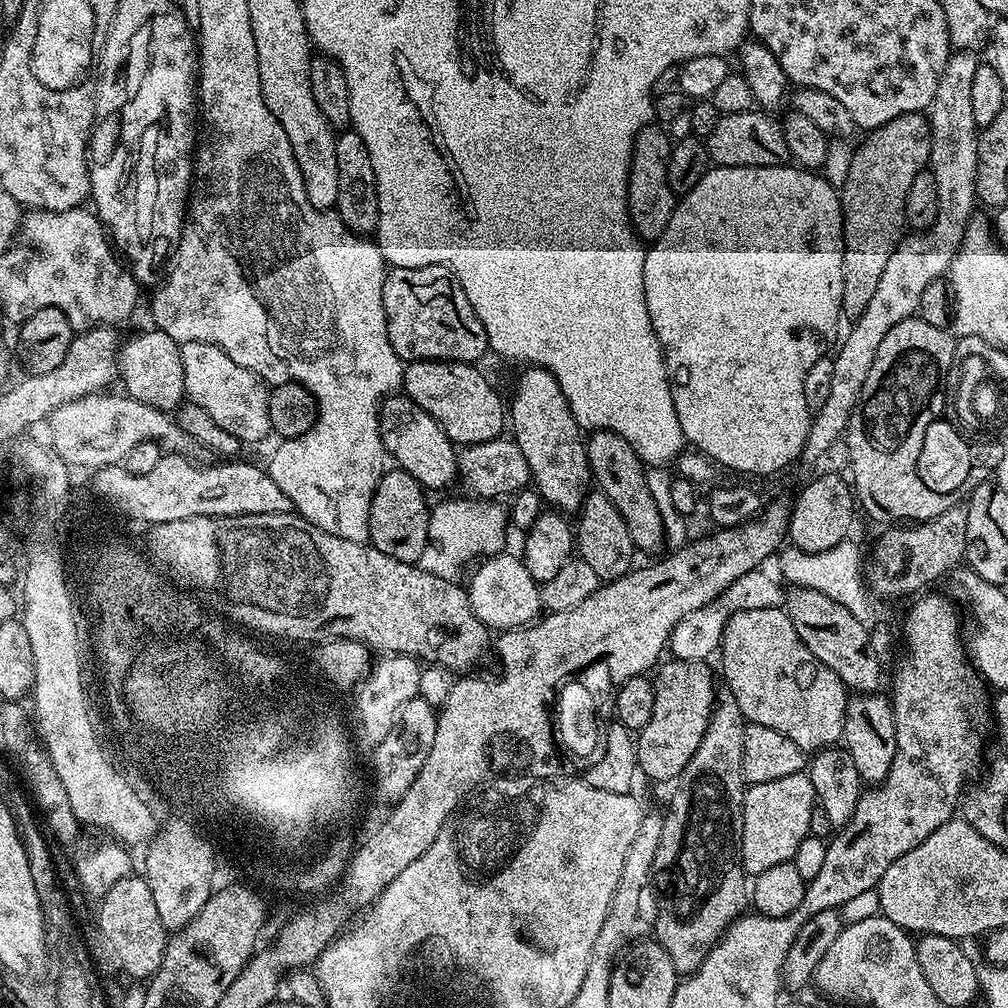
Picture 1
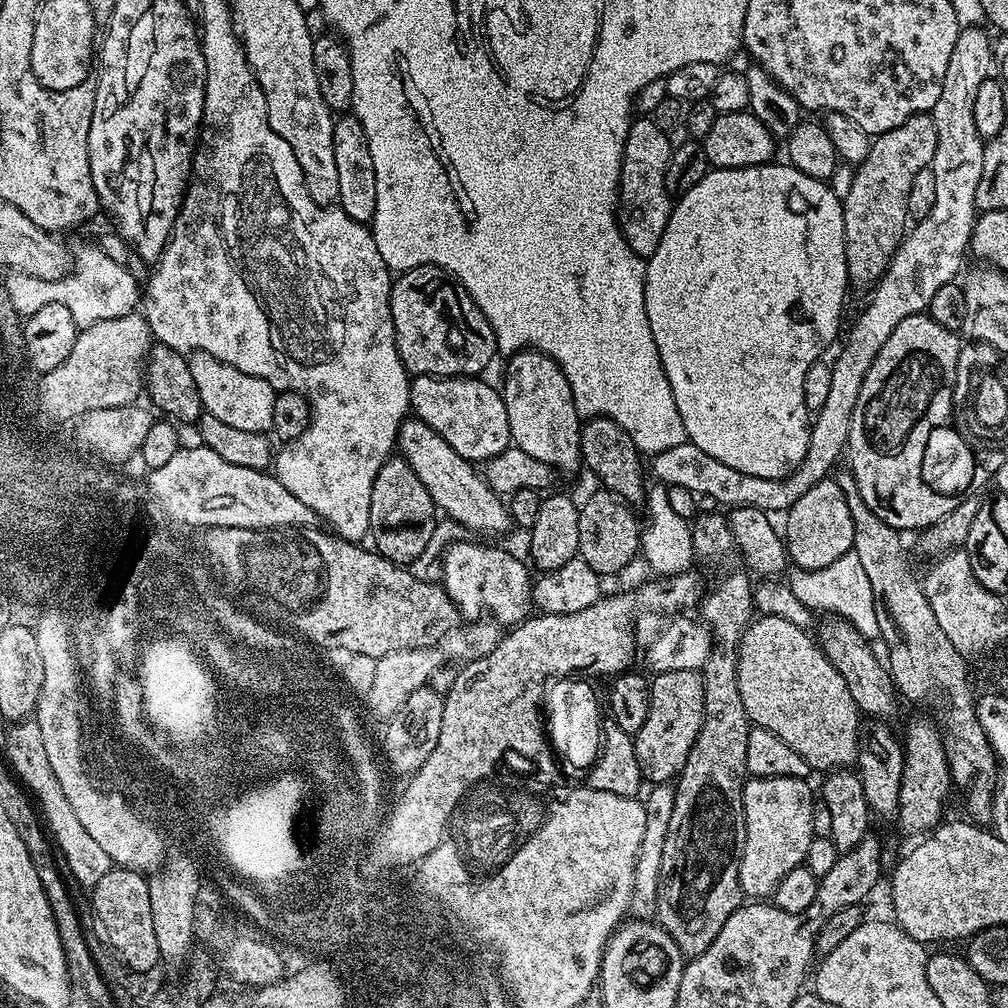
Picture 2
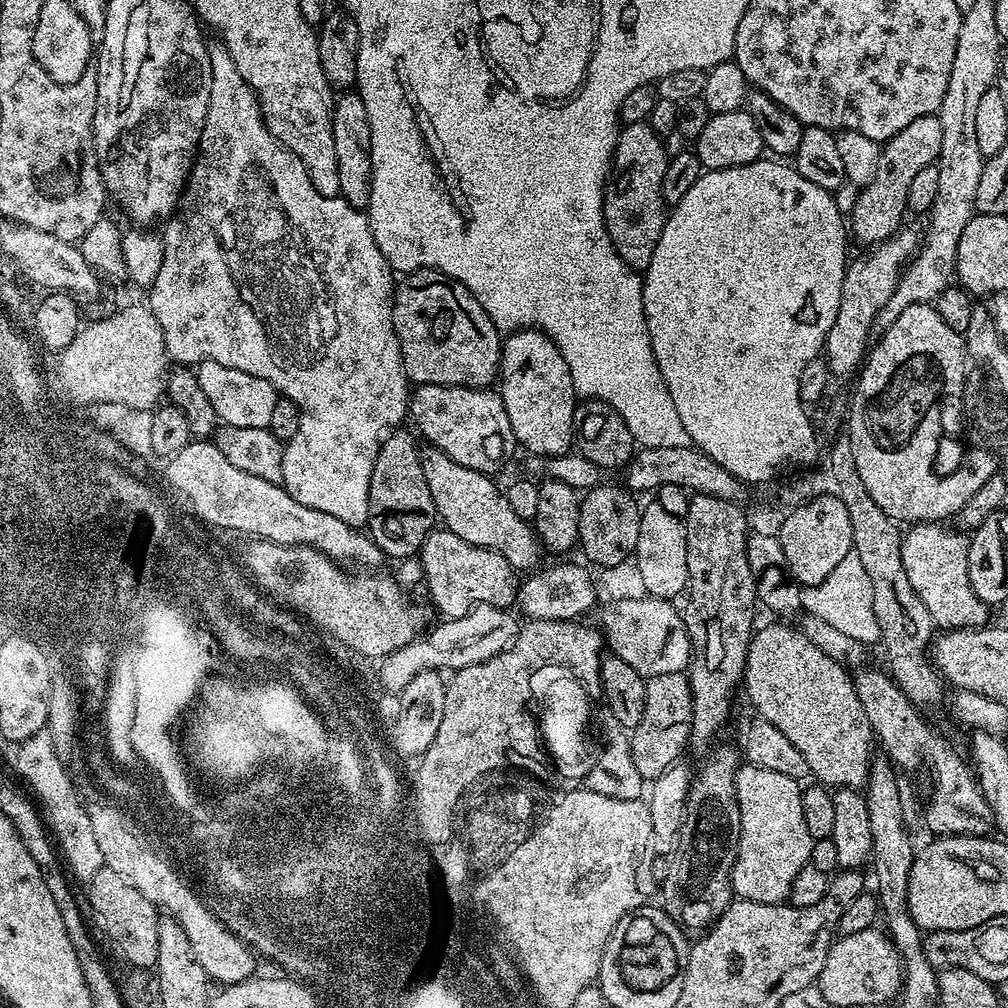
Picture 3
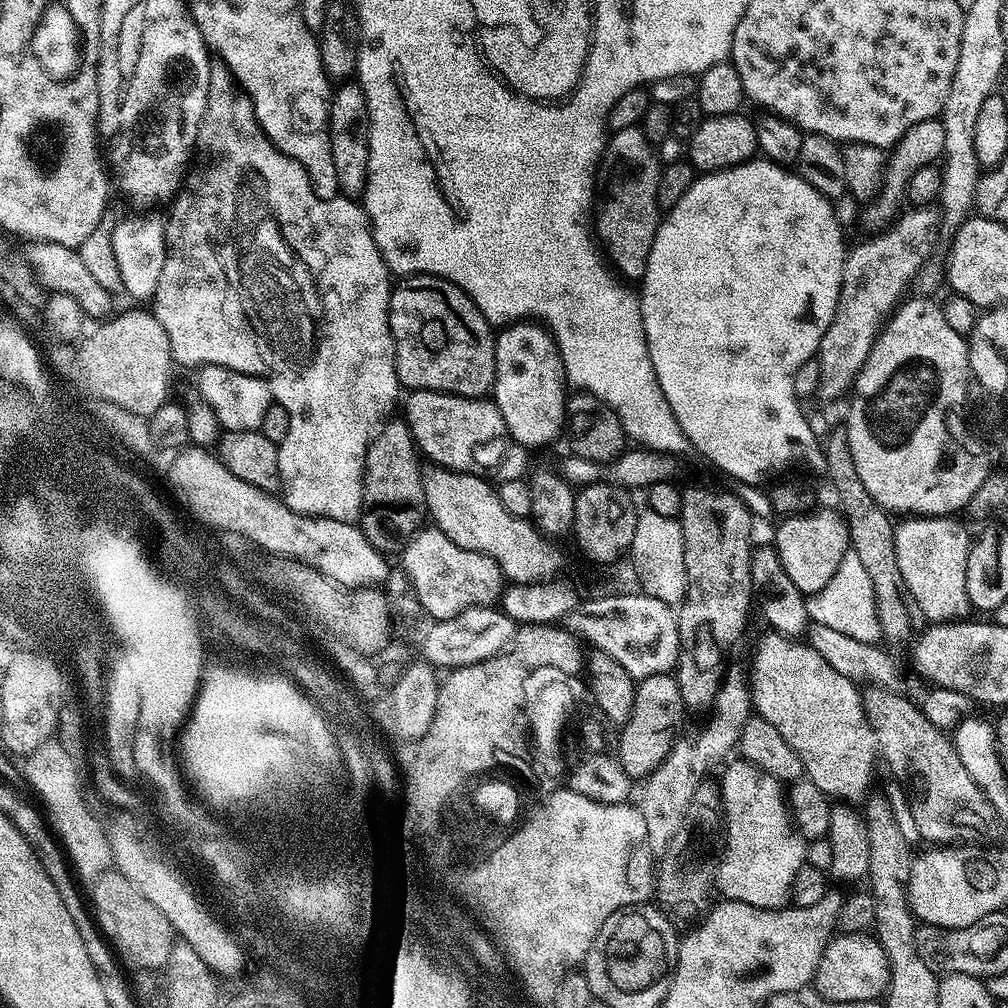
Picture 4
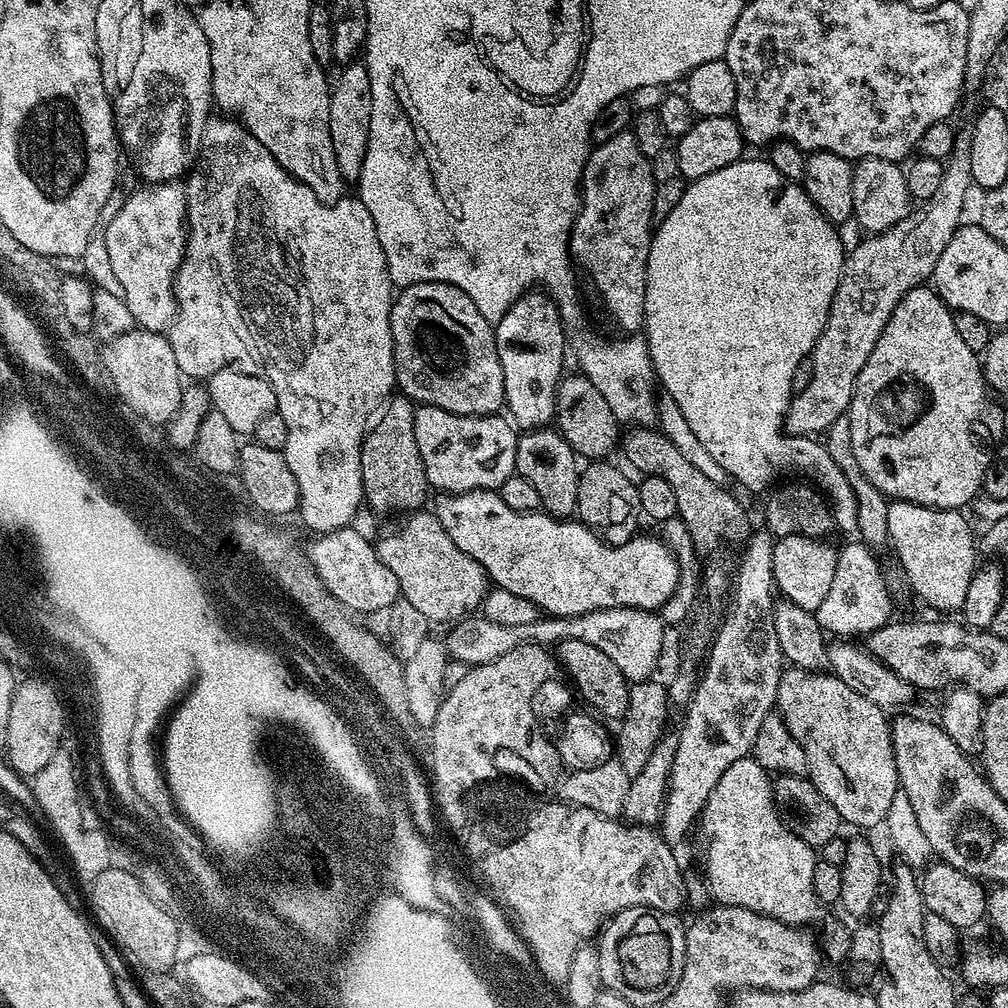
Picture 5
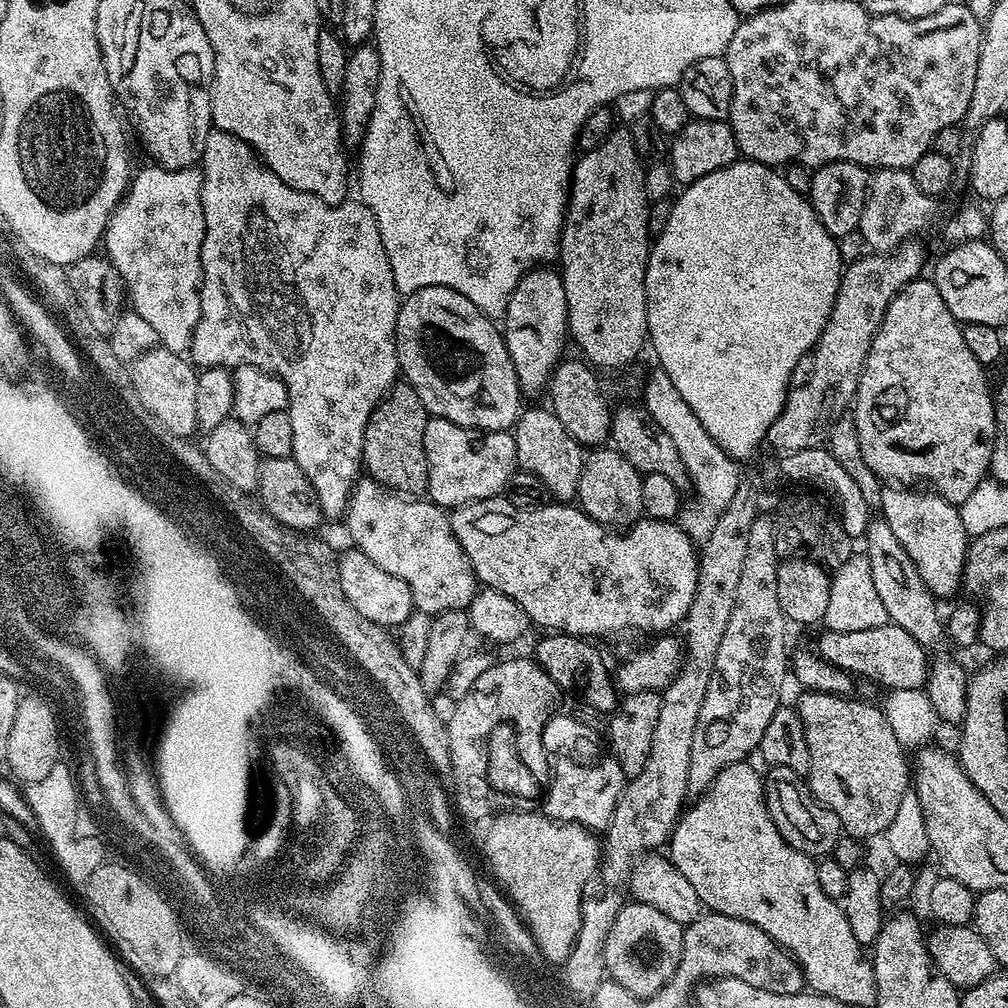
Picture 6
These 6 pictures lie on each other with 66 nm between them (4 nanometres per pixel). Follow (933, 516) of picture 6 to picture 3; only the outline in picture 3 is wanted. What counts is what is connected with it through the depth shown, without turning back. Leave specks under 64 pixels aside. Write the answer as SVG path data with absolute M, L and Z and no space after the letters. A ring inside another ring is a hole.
M916 522L902 536L902 566L906 566L906 578L910 578L910 586L914 586L914 594L922 598L922 606L930 610L933 625L940 630L954 628L983 628L989 623L989 605L983 604L974 594L974 586L970 586L970 566L968 565L969 537L955 527L949 528L940 522Z

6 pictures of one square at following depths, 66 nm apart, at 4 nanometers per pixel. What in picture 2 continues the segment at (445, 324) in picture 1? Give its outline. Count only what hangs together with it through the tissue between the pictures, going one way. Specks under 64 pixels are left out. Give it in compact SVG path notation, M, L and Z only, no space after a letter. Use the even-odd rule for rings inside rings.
M423 264L408 272L399 273L392 282L390 310L396 331L396 349L404 369L412 376L479 377L483 373L480 371L492 359L497 359L496 339L490 322L486 322L482 310L478 310L470 294L445 268Z

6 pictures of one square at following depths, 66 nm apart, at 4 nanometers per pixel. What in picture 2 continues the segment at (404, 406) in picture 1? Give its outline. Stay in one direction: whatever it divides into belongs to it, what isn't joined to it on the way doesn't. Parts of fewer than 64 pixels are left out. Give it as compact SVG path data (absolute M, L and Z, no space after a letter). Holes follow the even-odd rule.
M415 418L401 420L398 452L406 462L410 462L410 470L418 474L437 509L443 515L445 512L449 521L455 522L461 529L473 528L476 532L504 532L510 528L508 505L500 493L488 485L473 461L462 458L462 454L458 454L446 438L426 426L426 422Z

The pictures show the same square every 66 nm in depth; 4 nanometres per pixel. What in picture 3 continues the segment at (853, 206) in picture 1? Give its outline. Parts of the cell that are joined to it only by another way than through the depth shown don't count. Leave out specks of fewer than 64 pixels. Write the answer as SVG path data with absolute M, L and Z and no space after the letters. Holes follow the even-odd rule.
M936 114L914 118L914 122L898 130L894 138L883 141L878 170L874 170L874 178L870 178L870 182L861 189L859 200L848 216L848 226L854 240L856 238L864 244L862 246L871 246L886 242L895 232L900 231L905 223L904 212L909 211L910 181L917 176L918 170L926 170L926 166L936 164L941 150L942 122Z

